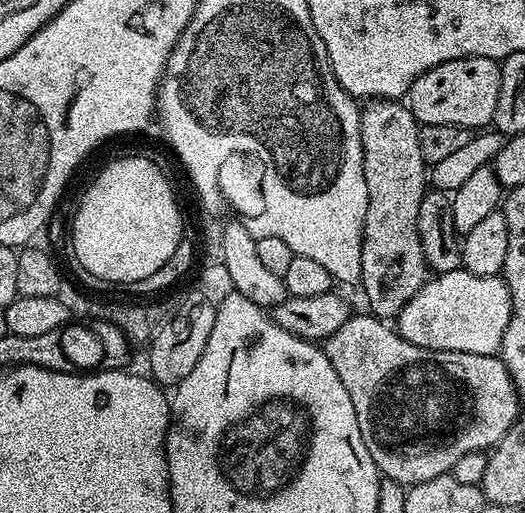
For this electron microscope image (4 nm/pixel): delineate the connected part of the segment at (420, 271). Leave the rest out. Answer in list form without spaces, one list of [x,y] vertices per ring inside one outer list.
[[[369,100],[360,109],[360,133],[368,205],[360,243],[362,274],[359,287],[364,288],[367,311],[371,315],[395,318],[430,276],[422,238],[418,234],[418,206],[422,206],[426,191],[426,165],[418,147],[420,125],[407,103]]]

